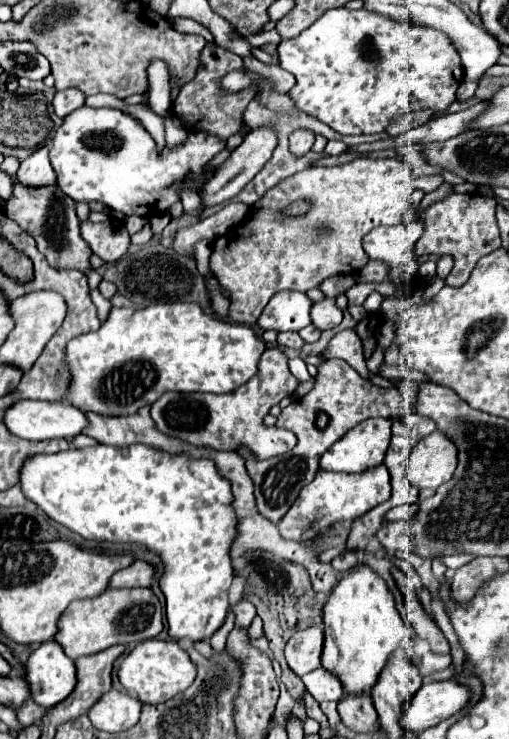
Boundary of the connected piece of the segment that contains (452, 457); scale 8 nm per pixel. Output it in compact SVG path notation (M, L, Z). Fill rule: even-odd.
M434 430L418 442L410 454L410 462L406 468L406 476L412 486L416 488L438 488L440 484L448 482L458 464L458 450L454 442Z

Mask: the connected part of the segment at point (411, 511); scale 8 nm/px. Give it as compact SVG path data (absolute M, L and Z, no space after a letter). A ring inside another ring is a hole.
M418 503L396 506L387 512L385 519L388 521L410 520L410 518L413 518L416 515L417 511Z

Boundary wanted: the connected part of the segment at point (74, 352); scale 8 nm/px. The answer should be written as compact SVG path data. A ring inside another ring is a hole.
M194 302L154 304L142 310L114 306L100 330L72 338L66 344L64 364L68 368L70 382L62 400L70 406L78 406L82 412L94 412L100 416L130 416L142 406L152 406L166 392L226 394L246 384L256 374L262 352L264 342L252 328L230 326L230 322L204 314Z

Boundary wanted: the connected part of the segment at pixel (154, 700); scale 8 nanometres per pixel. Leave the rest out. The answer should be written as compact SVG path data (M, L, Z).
M146 640L136 644L132 652L120 664L118 680L126 688L128 694L138 698L142 704L160 704L176 694L184 692L196 678L196 668L190 662L188 654L176 642L162 642L162 640Z

